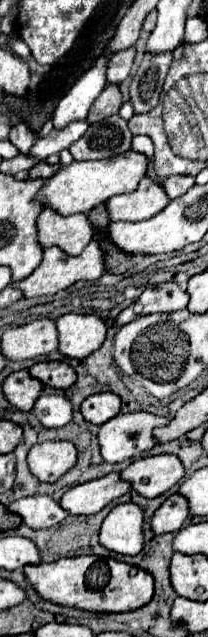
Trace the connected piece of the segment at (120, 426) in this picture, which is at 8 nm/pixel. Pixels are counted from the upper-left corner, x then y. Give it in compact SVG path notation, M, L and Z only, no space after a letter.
M150 412L118 414L104 422L98 430L100 454L106 462L116 464L130 460L154 446L152 430L166 426L170 418L160 418Z

